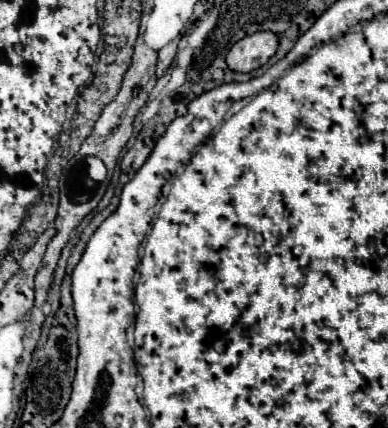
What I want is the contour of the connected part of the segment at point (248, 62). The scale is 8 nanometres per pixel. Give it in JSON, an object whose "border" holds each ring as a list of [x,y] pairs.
{"border":[[[256,32],[252,36],[246,36],[244,40],[238,40],[228,56],[226,64],[234,72],[252,72],[260,66],[264,66],[276,52],[278,40],[272,32]]]}

